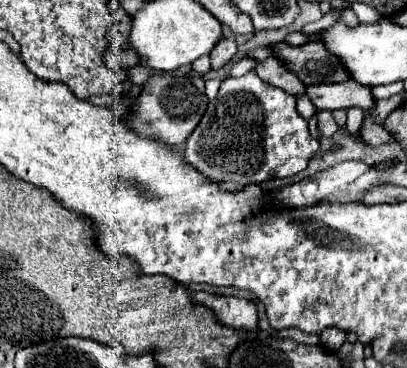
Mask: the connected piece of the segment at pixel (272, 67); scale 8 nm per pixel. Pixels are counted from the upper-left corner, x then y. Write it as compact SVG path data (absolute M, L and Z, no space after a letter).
M274 56L258 62L254 72L256 72L264 82L278 86L278 88L286 90L286 92L292 94L292 96L306 94L306 86L304 86L292 72L288 72L288 68L286 68L284 62L280 62L280 60L274 58Z

